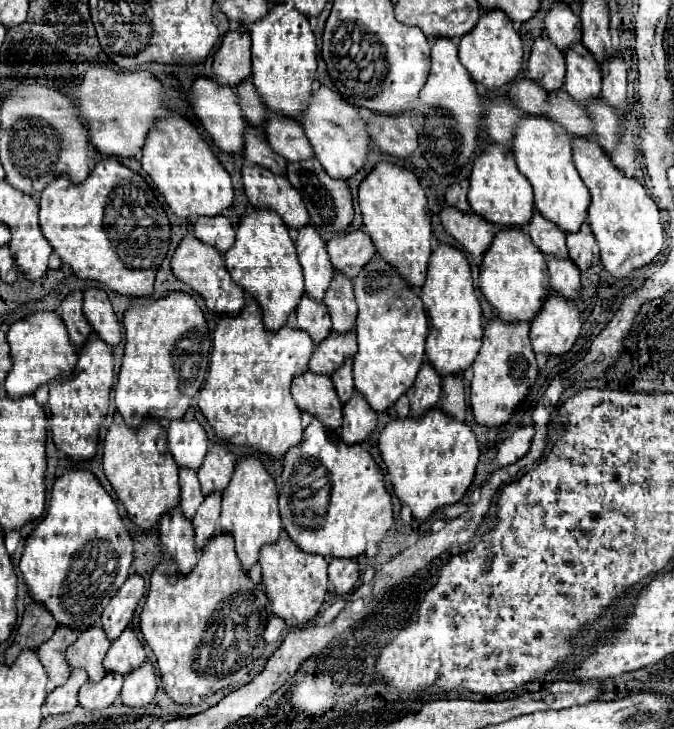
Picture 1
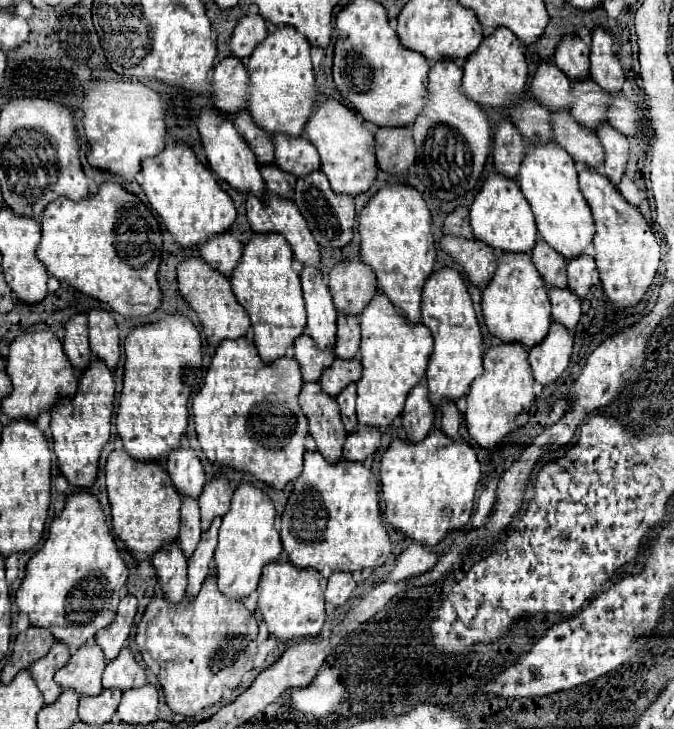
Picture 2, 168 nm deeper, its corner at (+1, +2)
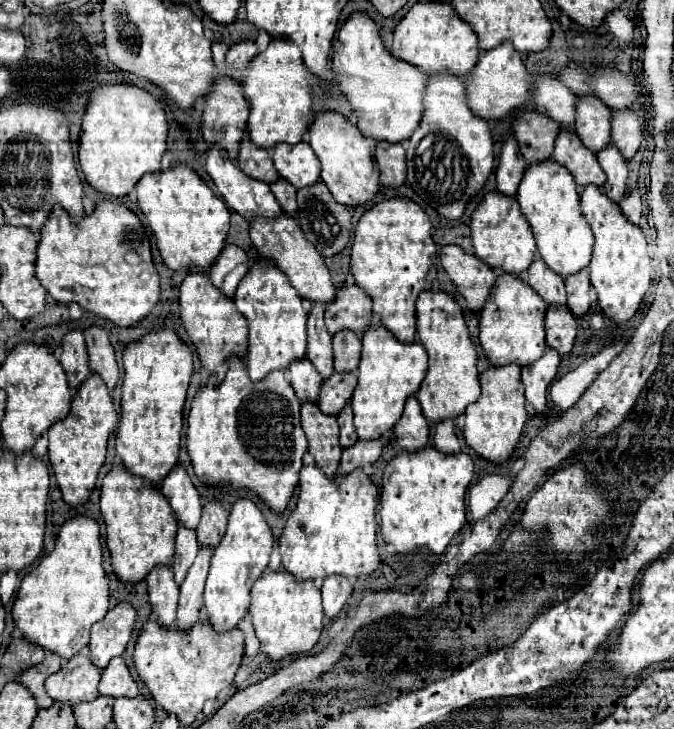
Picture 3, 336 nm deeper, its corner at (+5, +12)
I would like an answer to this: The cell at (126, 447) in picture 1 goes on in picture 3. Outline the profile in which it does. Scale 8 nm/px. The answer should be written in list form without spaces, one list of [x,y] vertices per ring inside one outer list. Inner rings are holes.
[[[114,466],[102,484],[100,510],[106,524],[106,544],[112,568],[122,584],[138,584],[152,568],[174,562],[174,538],[178,522],[162,492],[132,476],[124,466]]]

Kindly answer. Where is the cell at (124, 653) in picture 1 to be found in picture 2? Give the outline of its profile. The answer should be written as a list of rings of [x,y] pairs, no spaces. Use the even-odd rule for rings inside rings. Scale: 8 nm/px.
[[[122,648],[122,654],[118,654],[114,662],[106,664],[104,678],[102,678],[104,688],[120,688],[120,690],[142,686],[144,682],[146,682],[146,672],[136,662],[130,648]]]

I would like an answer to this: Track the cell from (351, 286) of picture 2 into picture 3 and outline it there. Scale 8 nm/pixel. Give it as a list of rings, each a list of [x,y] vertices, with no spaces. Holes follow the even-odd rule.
[[[358,286],[338,288],[336,300],[326,310],[326,328],[334,336],[340,330],[362,334],[372,324],[372,300]]]

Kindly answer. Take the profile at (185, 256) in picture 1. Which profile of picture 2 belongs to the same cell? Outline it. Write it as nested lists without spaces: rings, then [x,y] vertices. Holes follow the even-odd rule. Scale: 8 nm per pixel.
[[[190,256],[190,258],[182,260],[176,266],[176,274],[178,274],[180,292],[186,298],[186,302],[196,310],[200,324],[204,328],[204,334],[212,346],[218,346],[222,338],[246,336],[246,332],[250,328],[250,318],[248,318],[246,310],[234,298],[230,282],[224,274],[218,274],[218,270],[210,268],[208,262],[202,260],[200,256]]]

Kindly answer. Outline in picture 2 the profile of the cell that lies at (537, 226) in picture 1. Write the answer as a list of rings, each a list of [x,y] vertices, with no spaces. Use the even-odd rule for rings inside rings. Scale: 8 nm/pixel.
[[[540,240],[536,242],[534,252],[532,252],[532,262],[548,286],[564,288],[568,284],[566,282],[566,264],[568,264],[566,258],[562,258],[562,254],[554,254],[554,250],[546,246],[546,242],[540,242]]]

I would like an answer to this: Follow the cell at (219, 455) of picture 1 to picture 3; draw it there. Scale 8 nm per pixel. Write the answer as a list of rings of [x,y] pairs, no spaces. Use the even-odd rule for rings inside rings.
[[[220,502],[206,504],[202,510],[202,520],[196,528],[198,544],[214,550],[226,532],[226,522],[228,522],[228,510]]]

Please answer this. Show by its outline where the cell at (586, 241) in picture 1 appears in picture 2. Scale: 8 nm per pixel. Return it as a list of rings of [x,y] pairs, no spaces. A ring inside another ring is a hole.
[[[580,254],[578,258],[572,258],[568,262],[568,286],[580,298],[584,298],[588,288],[592,286],[594,268],[596,268],[596,262],[594,262],[594,258],[590,254]]]

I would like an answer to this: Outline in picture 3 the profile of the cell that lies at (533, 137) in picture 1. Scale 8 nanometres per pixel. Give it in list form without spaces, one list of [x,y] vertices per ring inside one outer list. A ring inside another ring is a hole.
[[[546,160],[542,164],[528,166],[516,200],[520,204],[522,216],[528,220],[530,230],[538,244],[538,254],[560,278],[568,278],[590,264],[594,236],[580,212],[580,196],[574,178],[556,160]]]

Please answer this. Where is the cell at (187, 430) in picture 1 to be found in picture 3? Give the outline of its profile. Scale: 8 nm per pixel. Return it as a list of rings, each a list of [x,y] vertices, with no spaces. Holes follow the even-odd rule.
[[[180,464],[162,482],[162,494],[170,502],[170,508],[176,520],[182,526],[188,526],[190,530],[194,530],[200,520],[202,502],[198,496],[198,488],[192,484],[190,476]]]

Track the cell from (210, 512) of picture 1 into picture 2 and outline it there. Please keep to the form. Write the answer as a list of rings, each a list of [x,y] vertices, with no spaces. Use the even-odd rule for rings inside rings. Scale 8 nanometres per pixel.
[[[214,518],[210,528],[206,532],[202,532],[200,542],[190,558],[188,564],[188,596],[198,594],[204,578],[208,576],[210,568],[212,568],[212,556],[216,550],[216,538],[218,538],[218,528],[220,528],[220,518]]]

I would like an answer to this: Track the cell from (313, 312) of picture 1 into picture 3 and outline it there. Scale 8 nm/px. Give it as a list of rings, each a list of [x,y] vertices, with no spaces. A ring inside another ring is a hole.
[[[304,358],[304,360],[300,360],[288,368],[288,382],[294,388],[300,402],[310,400],[310,402],[318,404],[318,392],[322,386],[322,376],[318,376],[318,372],[310,364],[310,360]]]

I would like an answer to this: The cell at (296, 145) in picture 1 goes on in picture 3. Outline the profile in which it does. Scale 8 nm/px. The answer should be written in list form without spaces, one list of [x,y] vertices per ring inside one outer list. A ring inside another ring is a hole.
[[[306,142],[300,144],[278,144],[272,152],[274,166],[286,182],[294,188],[306,188],[320,180],[318,158]]]

